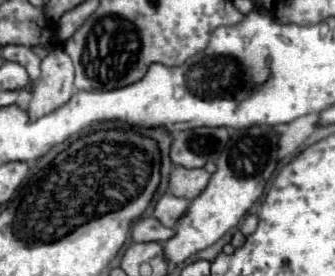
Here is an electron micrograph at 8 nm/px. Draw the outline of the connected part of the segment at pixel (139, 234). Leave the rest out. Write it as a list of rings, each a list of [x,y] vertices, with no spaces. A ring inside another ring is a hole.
[[[143,218],[139,222],[135,222],[133,230],[131,230],[131,238],[133,242],[165,242],[173,236],[171,228],[161,226],[155,218]]]

